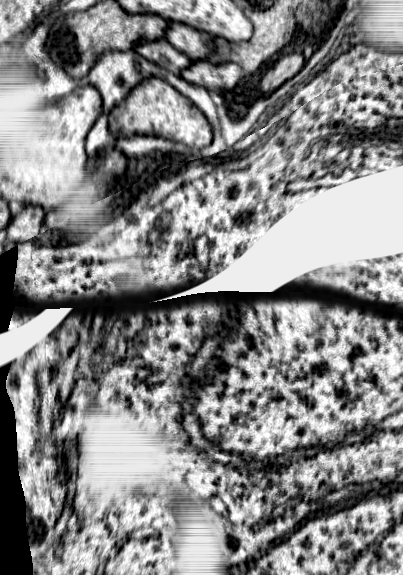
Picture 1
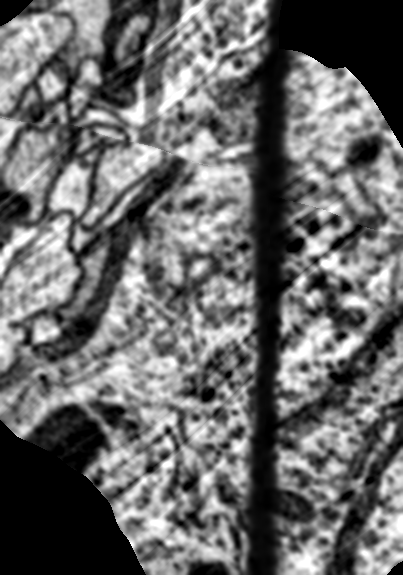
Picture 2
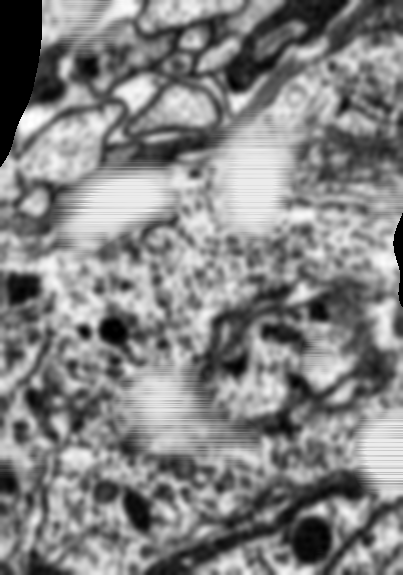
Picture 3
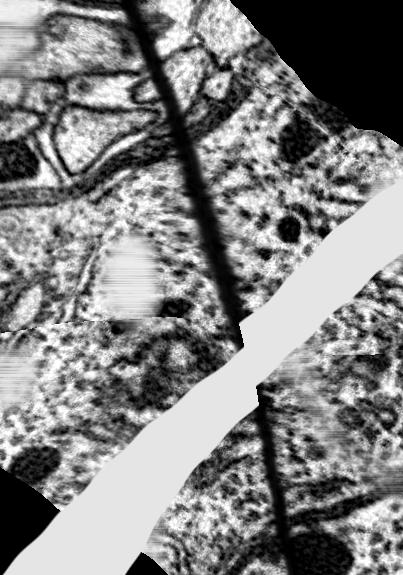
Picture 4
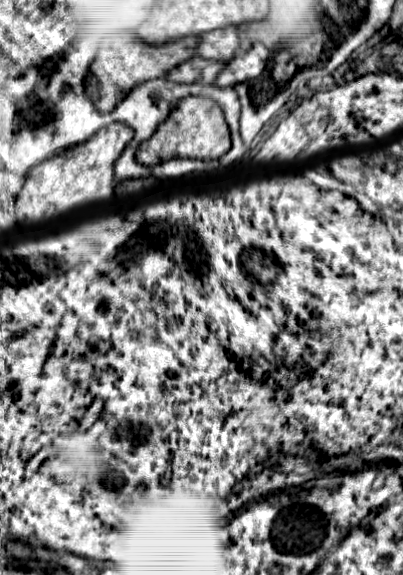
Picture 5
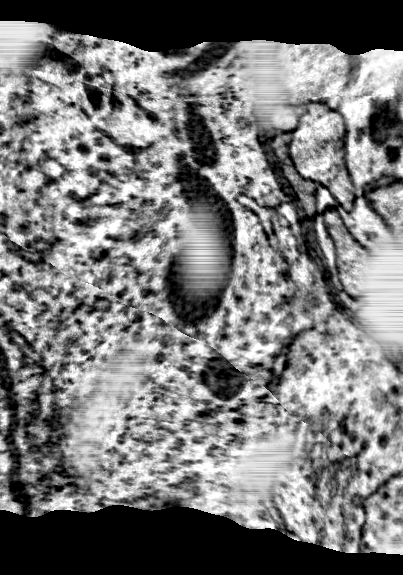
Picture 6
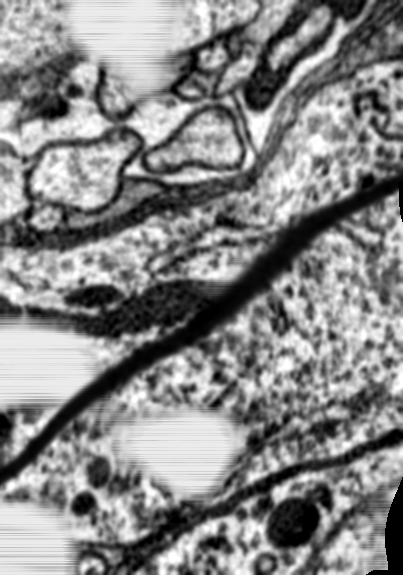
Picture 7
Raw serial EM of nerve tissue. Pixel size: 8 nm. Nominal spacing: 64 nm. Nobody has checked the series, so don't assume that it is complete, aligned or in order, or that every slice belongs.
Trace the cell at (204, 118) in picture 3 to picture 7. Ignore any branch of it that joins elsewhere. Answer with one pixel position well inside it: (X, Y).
(213, 140)

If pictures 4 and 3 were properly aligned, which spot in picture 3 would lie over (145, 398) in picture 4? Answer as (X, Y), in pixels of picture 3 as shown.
(329, 336)

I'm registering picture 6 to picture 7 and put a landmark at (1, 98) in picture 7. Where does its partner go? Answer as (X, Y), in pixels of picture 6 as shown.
(397, 77)

